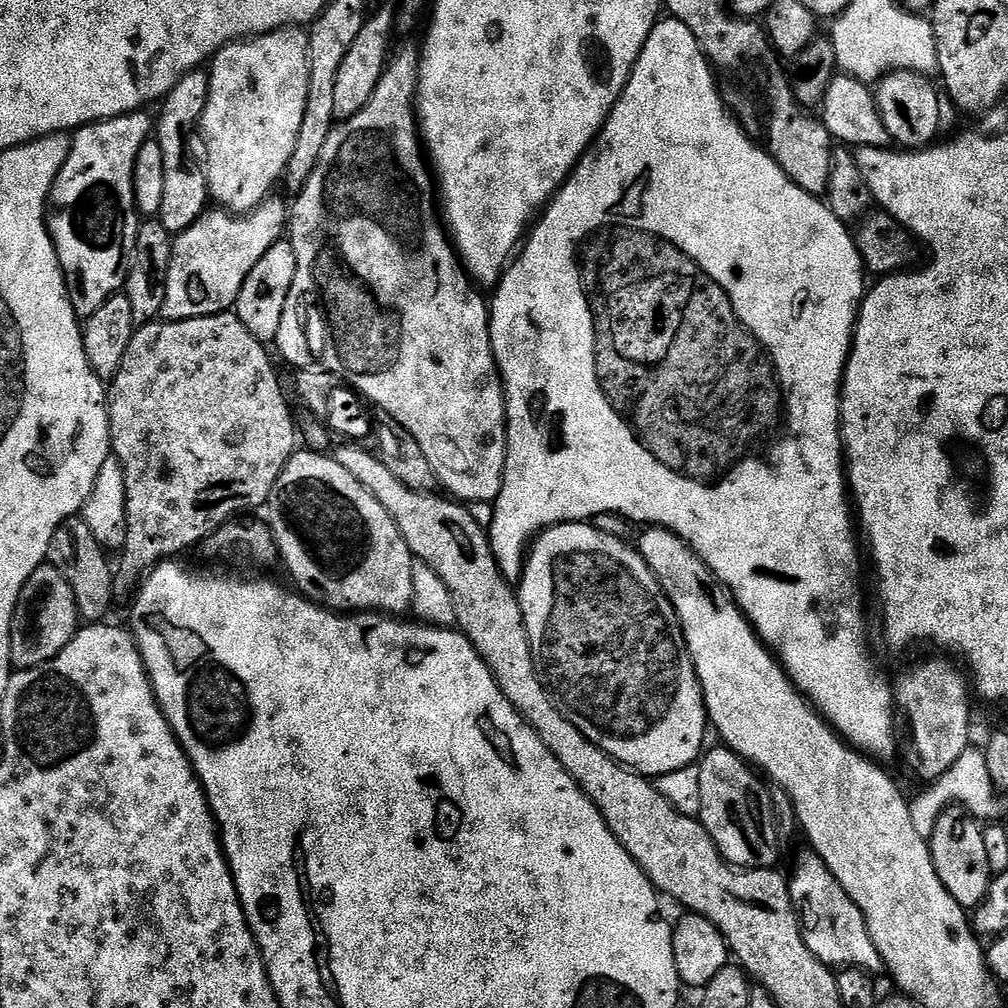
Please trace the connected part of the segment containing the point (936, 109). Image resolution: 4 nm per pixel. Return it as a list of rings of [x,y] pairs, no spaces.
[[[889,72],[875,89],[876,105],[888,131],[888,139],[901,149],[927,148],[940,132],[941,93],[938,88],[936,93],[935,86],[928,80],[931,79],[919,72]]]

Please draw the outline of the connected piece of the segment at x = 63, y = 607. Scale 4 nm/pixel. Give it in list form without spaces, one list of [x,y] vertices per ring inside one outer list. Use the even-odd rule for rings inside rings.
[[[45,562],[22,586],[12,619],[12,663],[17,669],[33,668],[50,662],[76,637],[82,621],[74,602],[70,582],[62,578],[57,568]]]

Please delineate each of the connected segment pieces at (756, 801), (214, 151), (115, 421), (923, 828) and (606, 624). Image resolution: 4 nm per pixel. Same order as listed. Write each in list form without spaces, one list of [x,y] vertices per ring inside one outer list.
[[[709,747],[698,764],[701,770],[698,819],[729,864],[740,870],[773,867],[777,863],[775,860],[782,855],[782,849],[765,781],[731,748],[719,747]]]
[[[289,26],[280,28],[277,32],[268,32],[265,36],[253,36],[237,40],[221,48],[210,61],[210,98],[206,102],[204,116],[200,119],[199,131],[204,132],[204,148],[208,151],[208,194],[216,200],[221,209],[233,214],[252,212],[258,205],[273,195],[272,187],[279,185],[284,178],[284,171],[288,168],[290,154],[294,154],[294,146],[298,143],[298,129],[302,126],[302,118],[306,114],[306,94],[310,90],[310,62],[308,61],[308,33],[303,27]]]
[[[229,310],[226,312],[219,312],[213,316],[199,316],[198,318],[190,318],[189,320],[164,320],[154,324],[146,324],[137,327],[136,333],[130,338],[130,346],[126,346],[126,354],[122,358],[122,366],[118,370],[116,377],[110,382],[110,387],[107,389],[106,395],[108,397],[108,429],[112,435],[112,451],[111,455],[120,461],[120,465],[124,468],[124,477],[126,478],[126,542],[120,556],[120,568],[115,569],[112,577],[112,599],[117,605],[127,605],[129,601],[135,597],[143,579],[161,562],[171,561],[179,552],[184,552],[187,548],[203,545],[204,541],[209,536],[214,535],[222,525],[235,521],[237,518],[243,517],[245,514],[252,514],[255,508],[263,509],[267,505],[270,494],[274,490],[274,486],[278,482],[278,478],[282,474],[282,470],[286,466],[286,462],[290,462],[292,455],[298,451],[298,444],[296,444],[296,424],[292,421],[292,408],[288,405],[288,400],[284,397],[284,388],[280,385],[280,376],[276,373],[276,368],[272,365],[272,360],[268,357],[268,352],[265,345],[254,334],[250,334],[250,330],[246,330],[243,322],[236,317],[235,311]]]
[[[969,746],[946,774],[925,788],[928,789],[915,799],[912,798],[909,803],[914,830],[924,839],[931,839],[938,818],[941,817],[947,806],[953,804],[964,807],[980,822],[994,822],[1002,818],[1000,817],[1004,812],[1004,806],[1000,800],[1002,798],[990,778],[984,750],[981,747]]]
[[[588,522],[555,524],[552,528],[544,529],[531,545],[523,573],[518,581],[518,595],[530,638],[532,656],[536,659],[536,671],[539,672],[545,688],[551,692],[564,717],[574,722],[574,726],[578,726],[578,730],[582,730],[582,734],[586,734],[586,738],[594,742],[594,746],[613,756],[624,767],[649,778],[665,776],[678,771],[679,768],[689,768],[701,759],[706,748],[704,735],[710,732],[708,711],[704,705],[704,691],[690,650],[686,646],[686,638],[678,614],[670,598],[662,590],[658,578],[652,573],[652,567],[641,558],[639,551],[633,545],[631,548],[621,537],[606,534]]]

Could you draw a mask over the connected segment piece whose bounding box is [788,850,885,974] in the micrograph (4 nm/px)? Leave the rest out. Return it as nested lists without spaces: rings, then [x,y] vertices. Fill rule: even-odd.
[[[811,850],[797,854],[788,889],[796,916],[800,919],[800,933],[806,946],[810,946],[810,954],[814,954],[814,958],[833,970],[860,968],[873,974],[885,971],[884,960],[870,938],[864,912],[858,910],[854,898],[842,890],[842,882],[830,874],[830,866],[826,866],[820,855]]]

